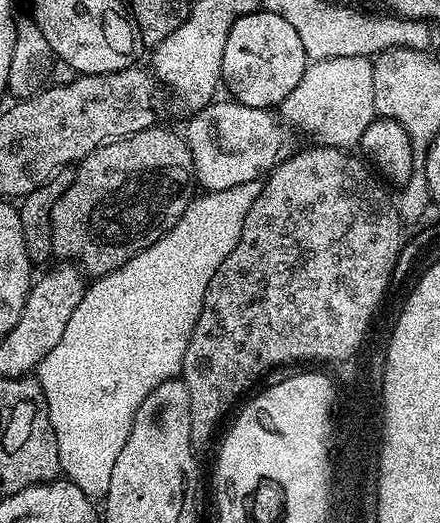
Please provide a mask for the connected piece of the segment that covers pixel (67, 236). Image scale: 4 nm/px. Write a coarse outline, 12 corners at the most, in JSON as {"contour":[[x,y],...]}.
{"contour":[[161,124],[96,148],[52,208],[91,279],[174,227],[192,154]]}

